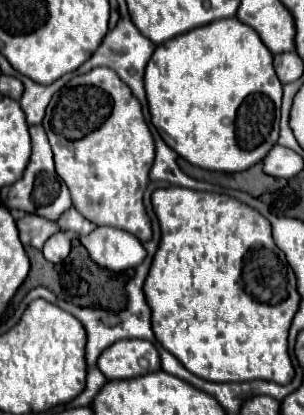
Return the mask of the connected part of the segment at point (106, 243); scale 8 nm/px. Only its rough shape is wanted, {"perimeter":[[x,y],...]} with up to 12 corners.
{"perimeter":[[96,227],[80,241],[110,271],[138,267],[146,249],[116,227]]}

